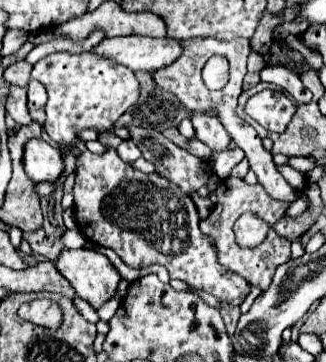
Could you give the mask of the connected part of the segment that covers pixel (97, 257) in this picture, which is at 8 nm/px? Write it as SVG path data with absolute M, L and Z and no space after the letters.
M64 248L54 266L74 286L76 294L94 308L100 308L106 300L110 300L122 280L104 254L86 248Z

